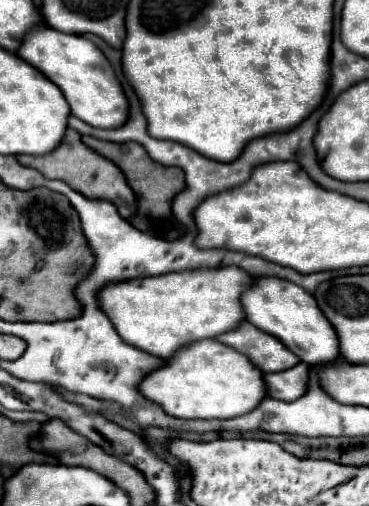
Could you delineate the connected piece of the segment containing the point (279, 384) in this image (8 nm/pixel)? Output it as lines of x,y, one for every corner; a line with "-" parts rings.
298,362
292,370
282,370
280,374
264,374
268,398
292,402
306,392
308,364

